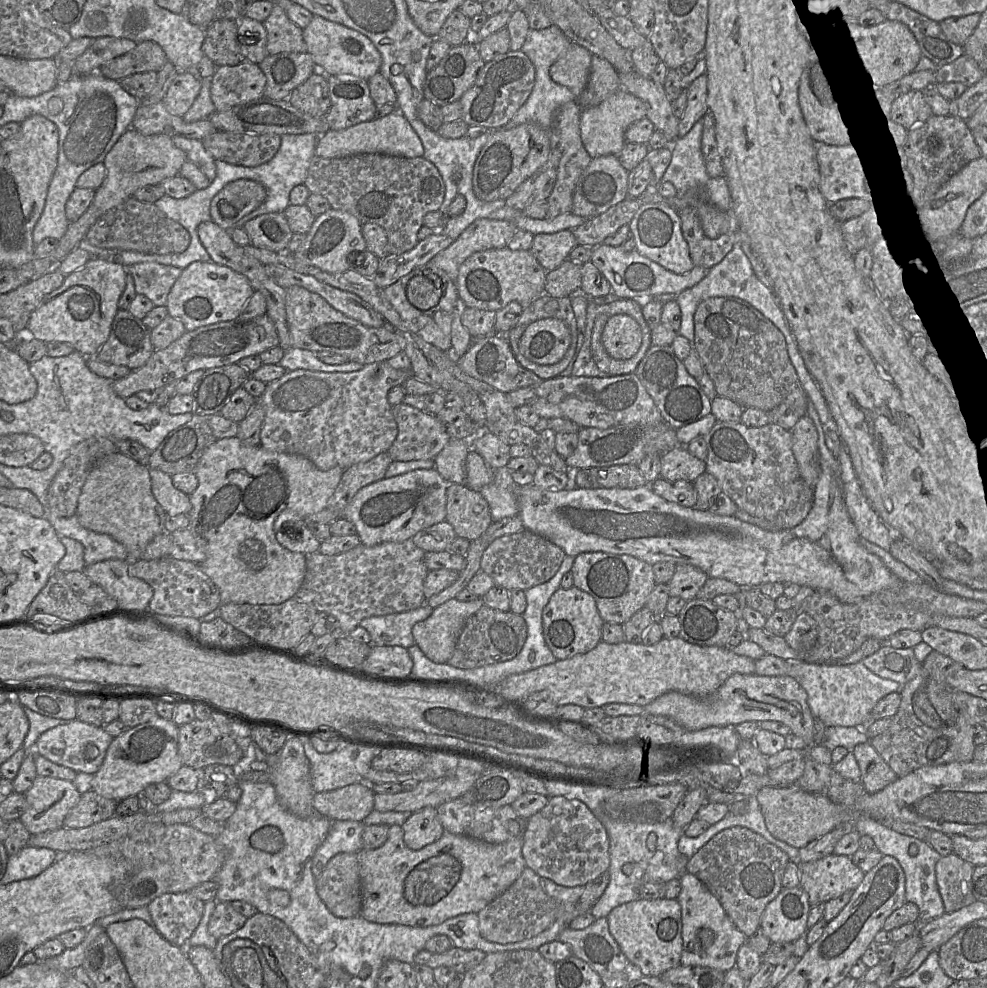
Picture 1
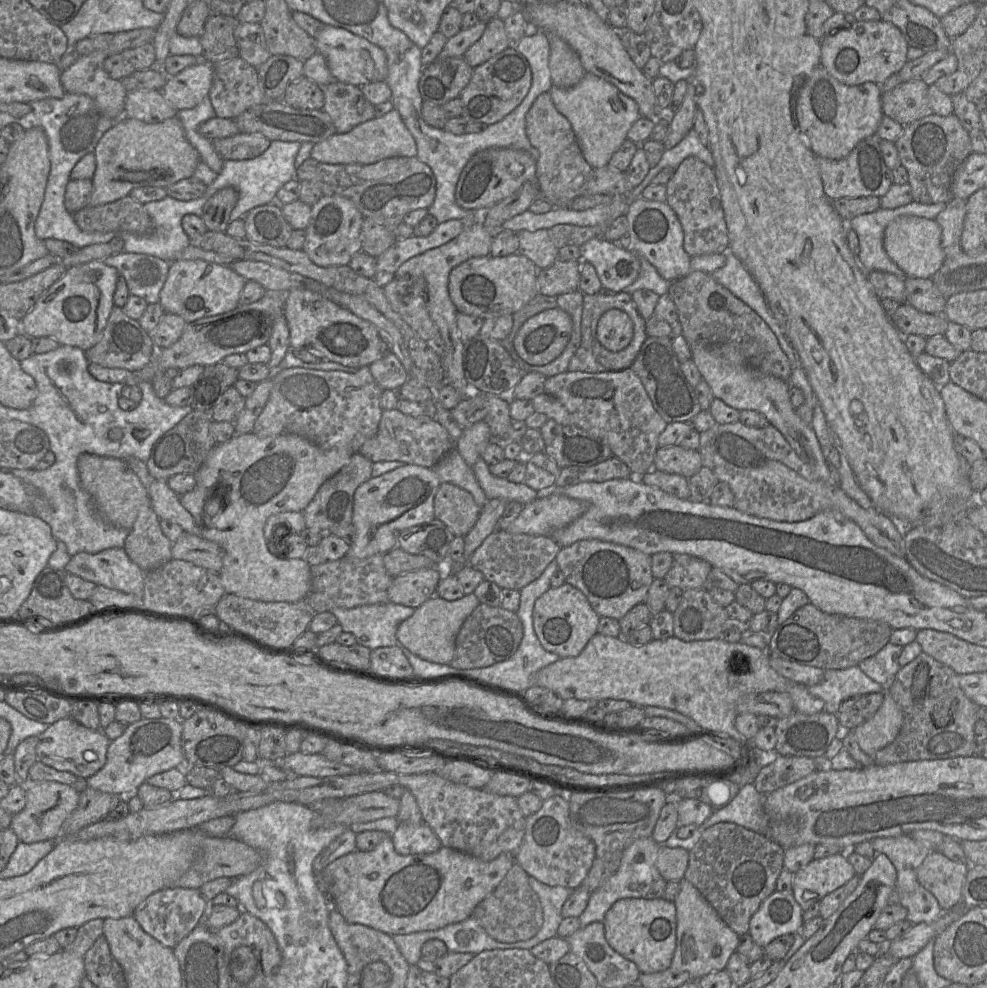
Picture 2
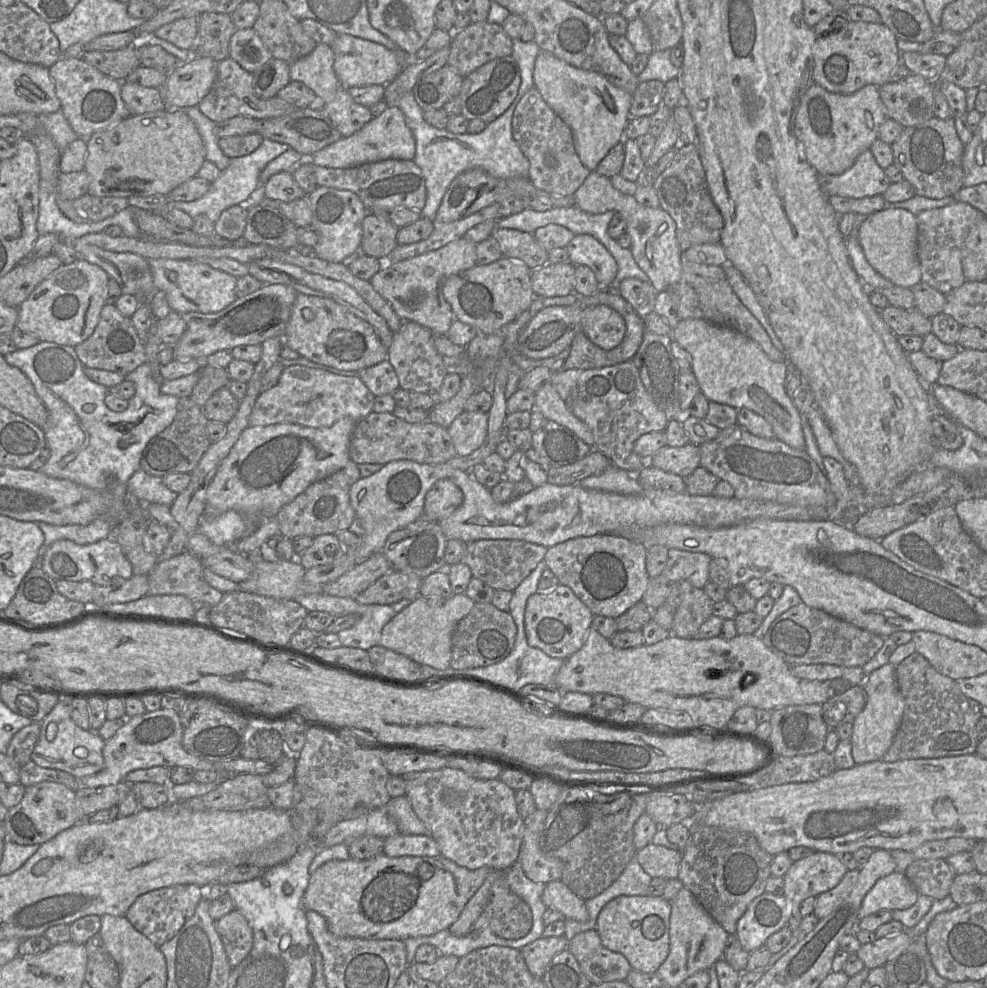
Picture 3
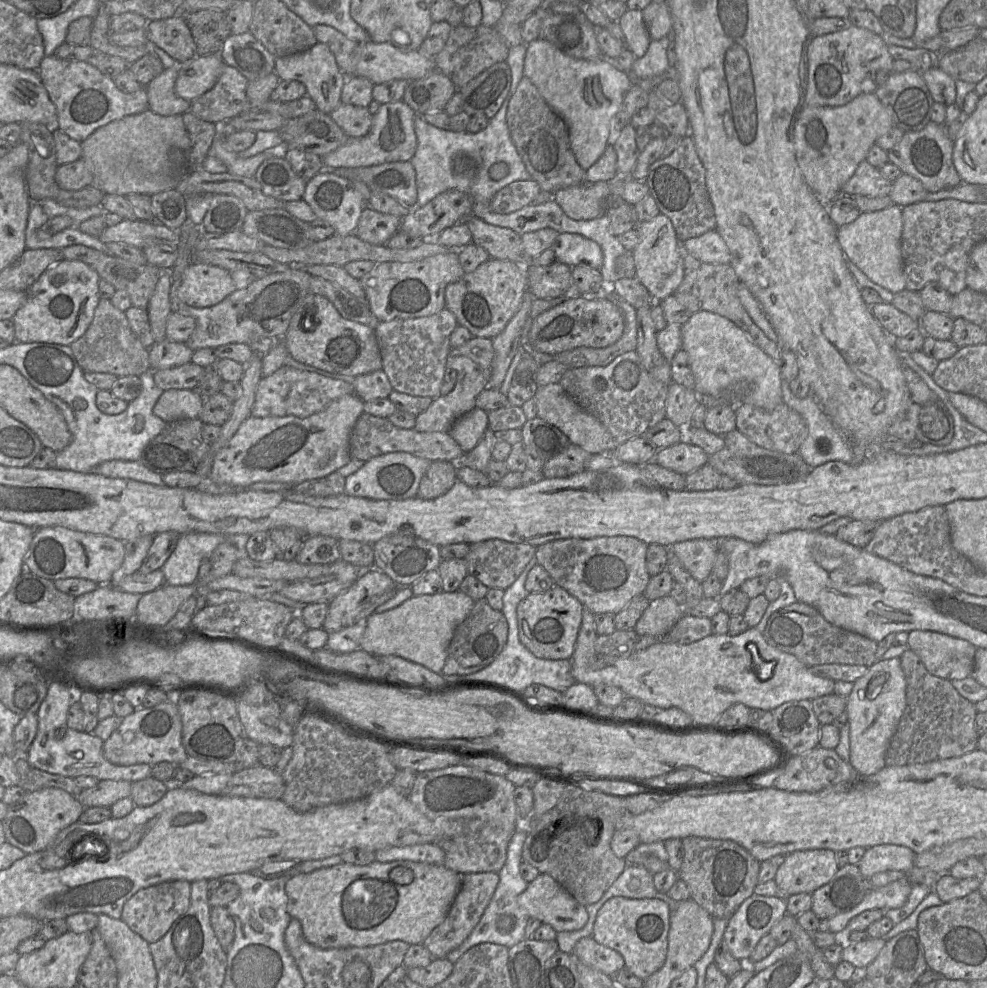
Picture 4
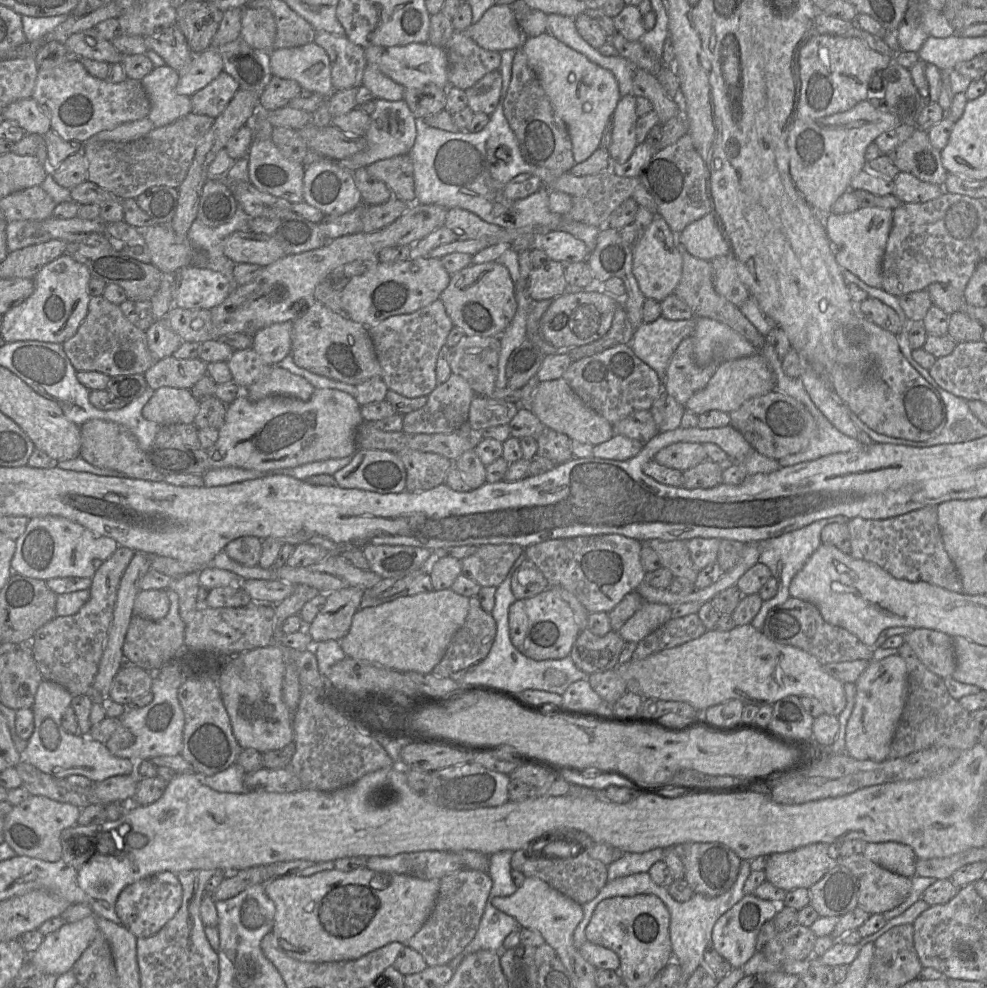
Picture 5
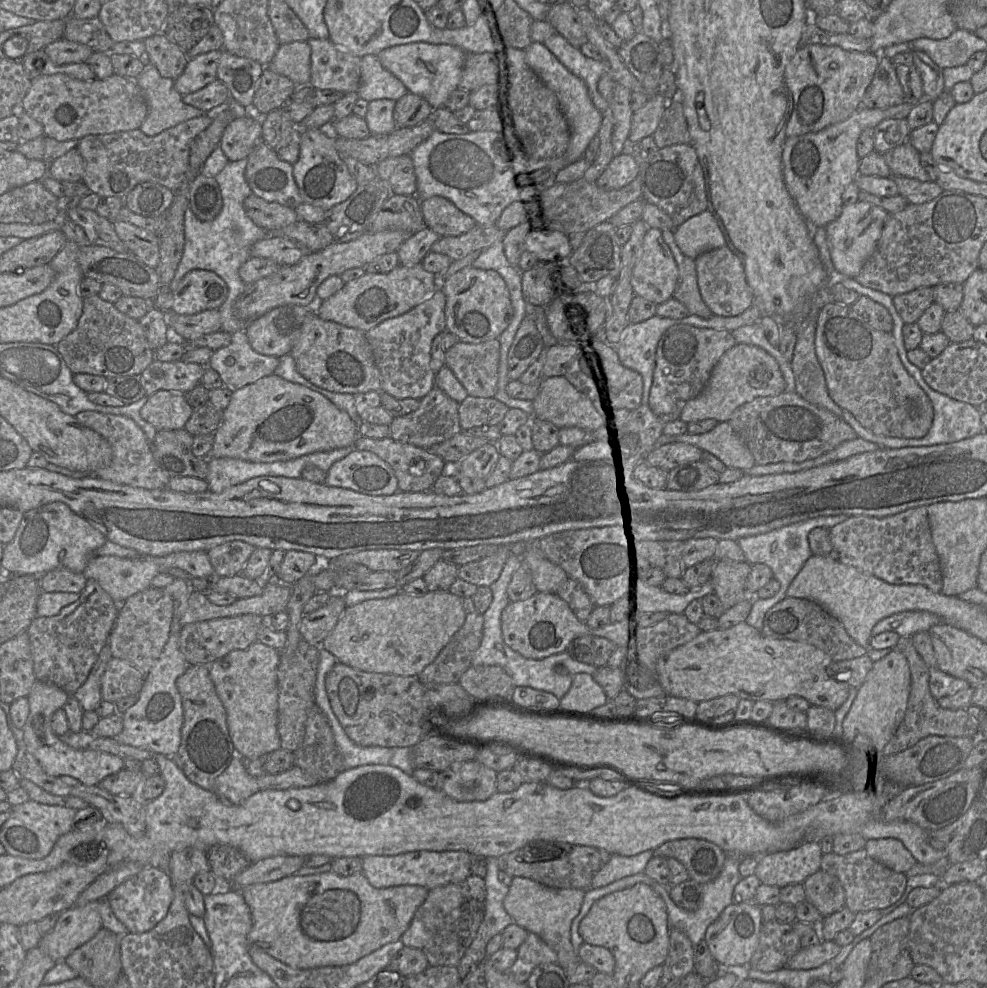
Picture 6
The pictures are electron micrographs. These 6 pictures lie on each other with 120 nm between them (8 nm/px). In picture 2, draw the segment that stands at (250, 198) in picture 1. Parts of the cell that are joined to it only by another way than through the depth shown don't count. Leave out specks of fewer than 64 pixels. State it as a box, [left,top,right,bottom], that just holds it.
[201,187,239,231]

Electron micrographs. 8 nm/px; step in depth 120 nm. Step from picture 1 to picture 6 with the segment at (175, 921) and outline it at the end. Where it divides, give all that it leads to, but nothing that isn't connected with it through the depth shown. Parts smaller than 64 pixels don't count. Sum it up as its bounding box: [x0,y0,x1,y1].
[106,866,173,933]

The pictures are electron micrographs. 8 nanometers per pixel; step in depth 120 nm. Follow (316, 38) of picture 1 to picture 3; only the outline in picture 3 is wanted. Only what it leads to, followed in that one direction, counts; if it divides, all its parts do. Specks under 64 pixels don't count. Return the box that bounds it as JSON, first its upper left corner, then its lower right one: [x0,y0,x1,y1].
[329,34,403,88]

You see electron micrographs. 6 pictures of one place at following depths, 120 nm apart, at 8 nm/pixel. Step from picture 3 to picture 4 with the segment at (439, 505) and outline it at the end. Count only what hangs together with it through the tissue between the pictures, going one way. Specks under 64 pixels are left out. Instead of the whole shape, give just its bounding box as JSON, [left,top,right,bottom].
[417,461,456,500]

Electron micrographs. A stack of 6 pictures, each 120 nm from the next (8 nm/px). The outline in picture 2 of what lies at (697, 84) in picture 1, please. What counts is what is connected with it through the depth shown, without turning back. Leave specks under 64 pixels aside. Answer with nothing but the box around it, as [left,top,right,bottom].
[663,83,697,150]

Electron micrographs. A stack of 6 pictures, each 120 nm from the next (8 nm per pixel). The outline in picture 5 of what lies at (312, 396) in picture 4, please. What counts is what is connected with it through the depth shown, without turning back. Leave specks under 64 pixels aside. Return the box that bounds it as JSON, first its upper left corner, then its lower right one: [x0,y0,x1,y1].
[243,366,315,401]

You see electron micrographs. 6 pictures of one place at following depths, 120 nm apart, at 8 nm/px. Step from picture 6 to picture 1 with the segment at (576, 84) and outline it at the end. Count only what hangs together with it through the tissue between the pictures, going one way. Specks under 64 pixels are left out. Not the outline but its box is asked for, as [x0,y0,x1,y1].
[580,91,646,158]

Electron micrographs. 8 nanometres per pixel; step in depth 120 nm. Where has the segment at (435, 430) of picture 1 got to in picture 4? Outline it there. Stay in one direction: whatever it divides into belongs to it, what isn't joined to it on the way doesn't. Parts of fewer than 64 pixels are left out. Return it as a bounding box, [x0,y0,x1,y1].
[350,413,464,464]

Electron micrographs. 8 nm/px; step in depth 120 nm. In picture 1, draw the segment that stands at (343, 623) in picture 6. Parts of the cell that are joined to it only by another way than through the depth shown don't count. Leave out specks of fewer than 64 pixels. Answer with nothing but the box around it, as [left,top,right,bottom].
[413,598,483,663]

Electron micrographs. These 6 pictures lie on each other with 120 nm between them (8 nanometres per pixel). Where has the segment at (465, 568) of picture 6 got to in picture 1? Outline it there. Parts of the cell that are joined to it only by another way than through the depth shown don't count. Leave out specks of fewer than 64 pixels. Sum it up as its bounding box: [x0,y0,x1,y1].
[480,528,566,590]

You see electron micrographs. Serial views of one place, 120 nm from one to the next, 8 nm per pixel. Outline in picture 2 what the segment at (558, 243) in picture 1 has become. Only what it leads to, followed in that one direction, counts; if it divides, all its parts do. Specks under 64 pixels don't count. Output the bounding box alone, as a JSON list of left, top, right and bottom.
[515,229,559,270]

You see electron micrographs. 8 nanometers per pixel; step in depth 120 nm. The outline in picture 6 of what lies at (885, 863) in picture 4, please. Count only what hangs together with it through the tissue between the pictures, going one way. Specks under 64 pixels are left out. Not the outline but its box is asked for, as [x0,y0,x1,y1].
[865,838,917,873]

